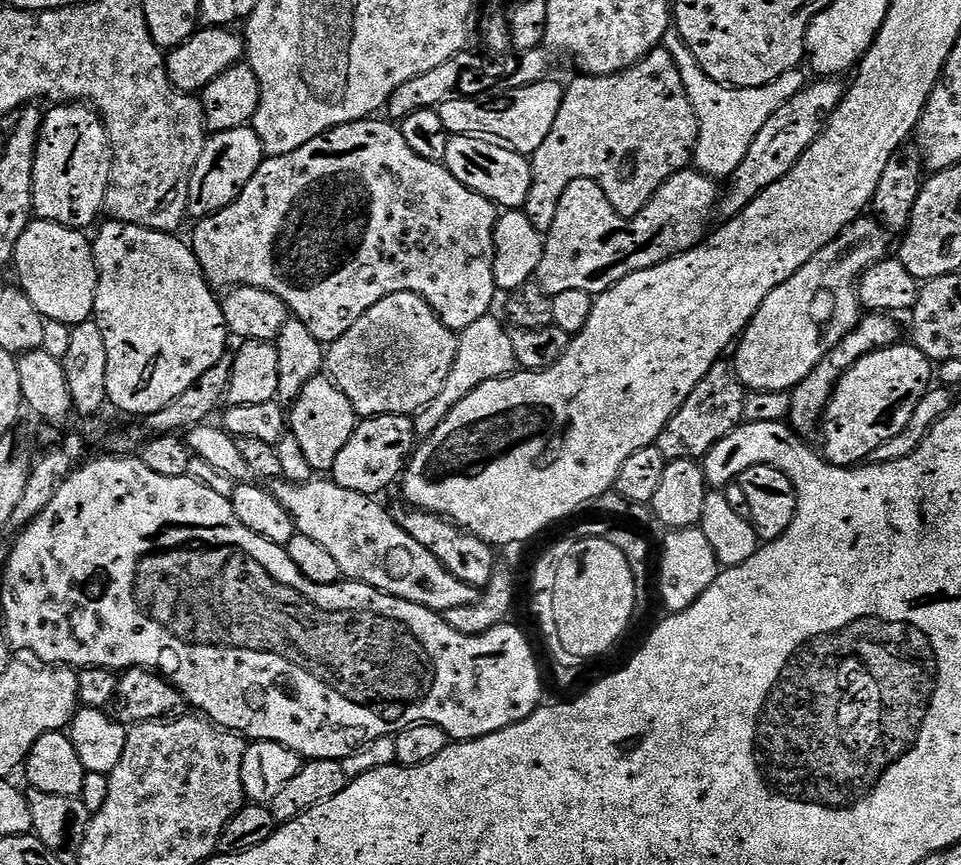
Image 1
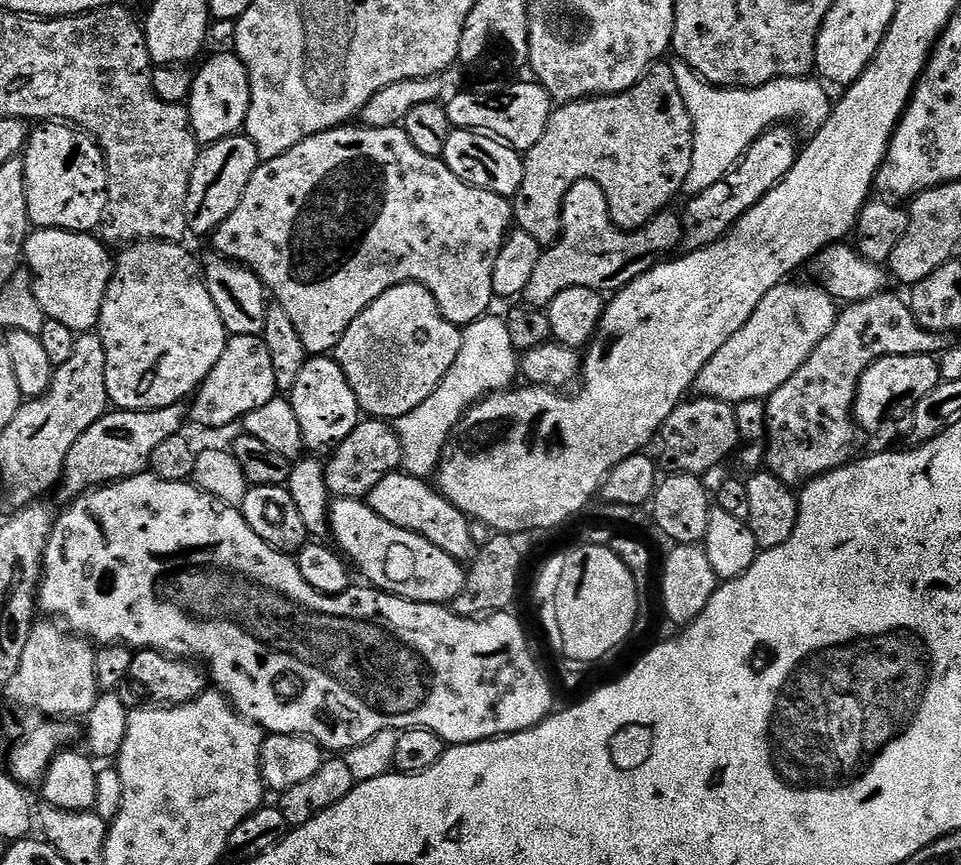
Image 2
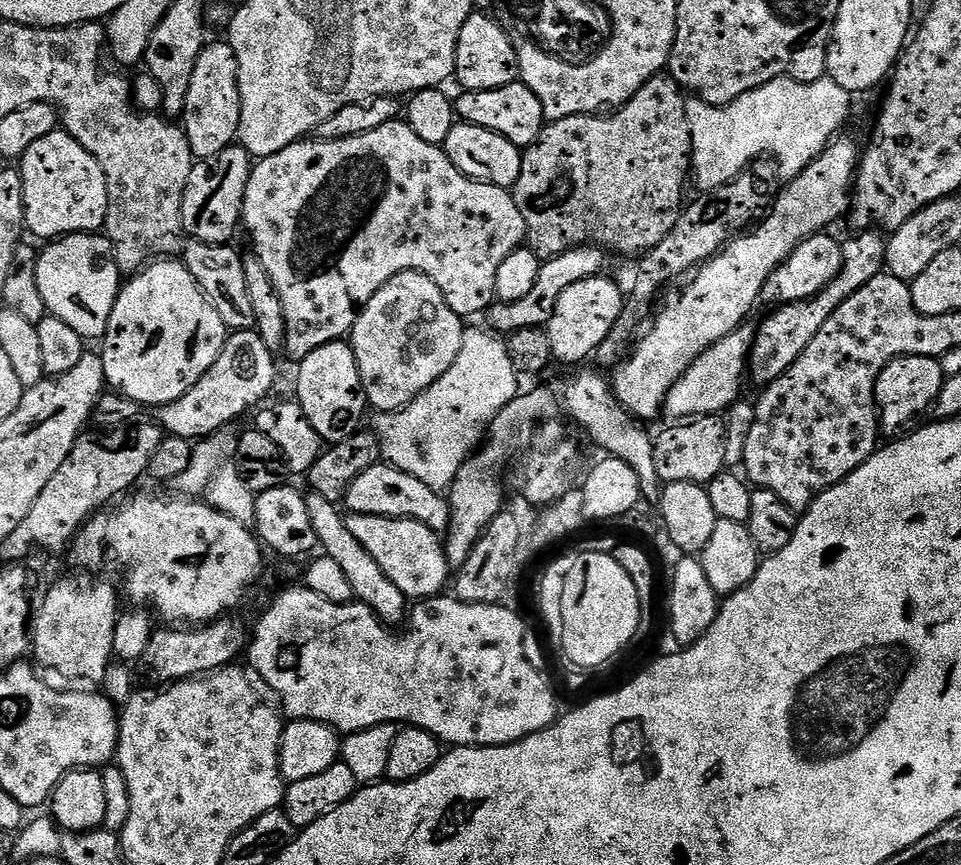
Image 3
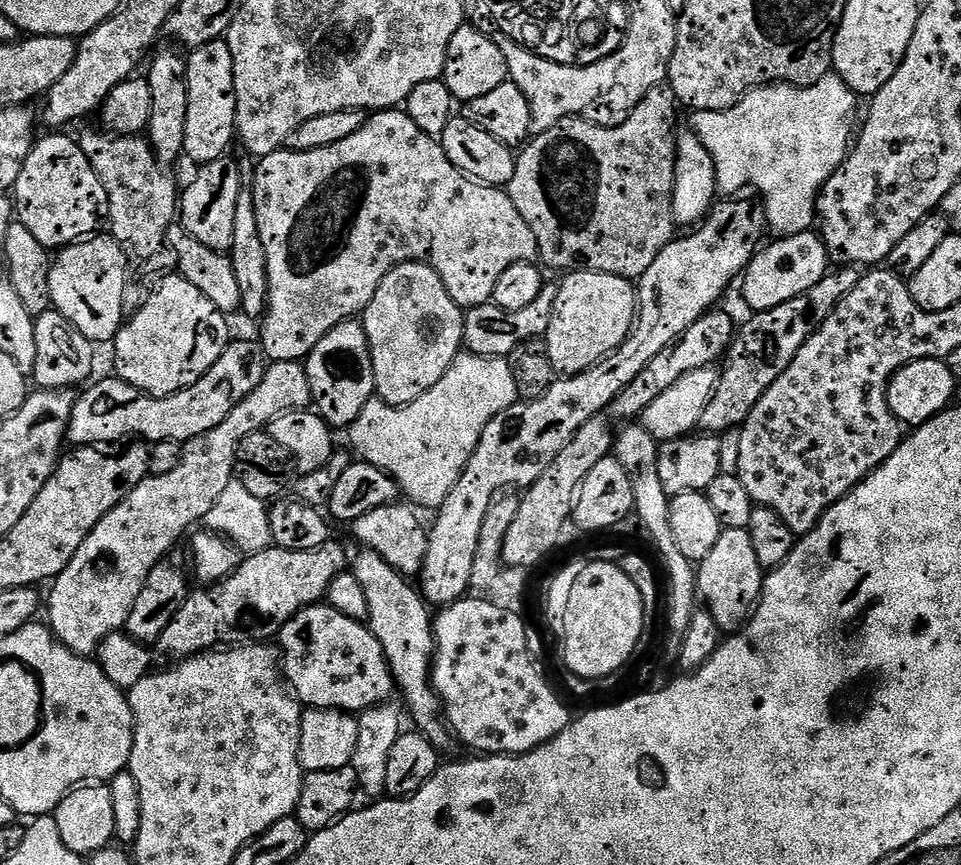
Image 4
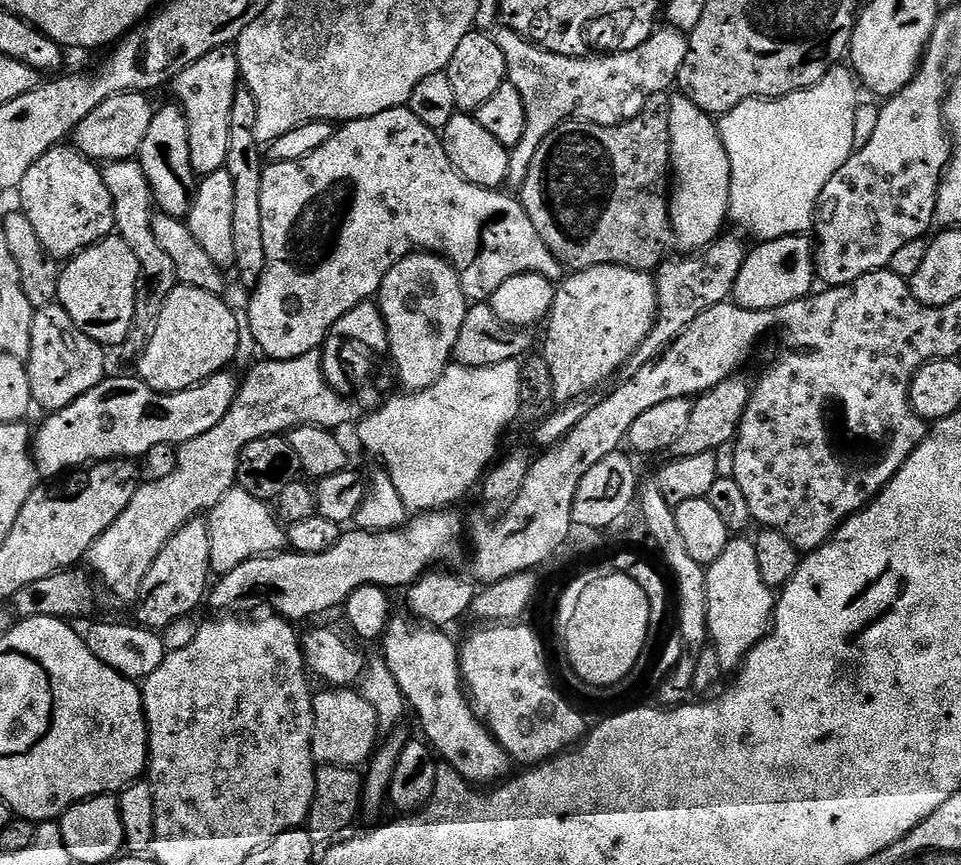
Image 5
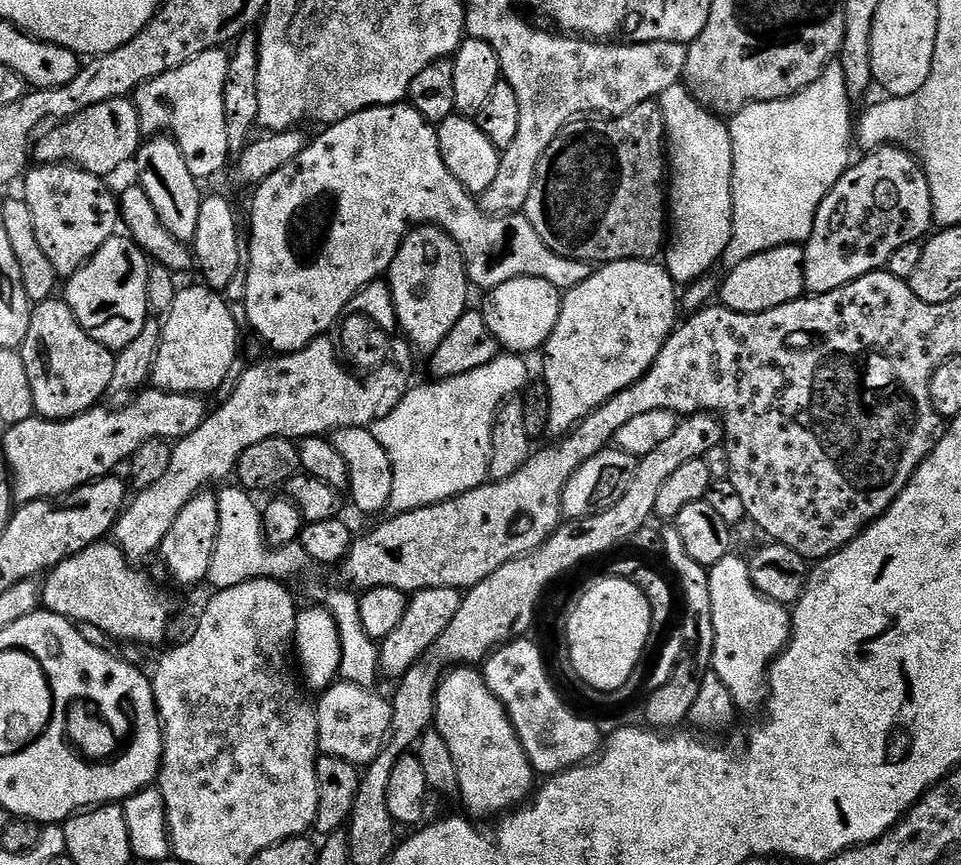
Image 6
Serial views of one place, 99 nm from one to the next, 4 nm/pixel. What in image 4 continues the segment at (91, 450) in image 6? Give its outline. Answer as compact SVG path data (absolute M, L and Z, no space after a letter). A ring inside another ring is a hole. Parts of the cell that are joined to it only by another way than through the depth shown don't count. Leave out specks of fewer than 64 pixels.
M233 339L226 346L222 358L210 366L205 376L198 378L194 386L175 392L173 396L147 396L119 378L89 383L76 397L66 433L67 443L72 446L112 446L108 444L119 445L129 438L143 438L148 442L193 440L214 430L218 422L226 422L226 418L230 418L230 410L234 410L234 406L238 406L246 394L252 393L258 382L262 382L268 365L263 348L255 339Z

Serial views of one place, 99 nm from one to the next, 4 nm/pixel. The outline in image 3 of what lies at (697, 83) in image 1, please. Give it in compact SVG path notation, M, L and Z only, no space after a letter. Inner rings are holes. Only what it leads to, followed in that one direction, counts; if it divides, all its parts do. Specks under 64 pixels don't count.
M781 78L772 80L766 86L742 94L734 102L719 108L695 98L685 99L686 114L690 122L692 135L691 179L696 180L700 192L709 192L726 182L730 182L749 167L751 160L764 156L767 152L776 155L776 164L784 178L791 178L806 170L810 162L817 160L837 139L840 127L848 120L848 111L852 108L853 97L838 82L827 78L814 82L798 82Z

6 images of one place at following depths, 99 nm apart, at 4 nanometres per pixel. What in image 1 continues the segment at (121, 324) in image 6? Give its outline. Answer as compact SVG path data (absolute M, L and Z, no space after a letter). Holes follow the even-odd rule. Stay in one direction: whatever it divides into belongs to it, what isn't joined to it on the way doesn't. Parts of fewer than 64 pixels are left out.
M33 219L22 238L18 238L15 268L19 288L34 302L45 320L75 326L93 315L98 274L92 257L92 241L83 231L58 226L49 220Z

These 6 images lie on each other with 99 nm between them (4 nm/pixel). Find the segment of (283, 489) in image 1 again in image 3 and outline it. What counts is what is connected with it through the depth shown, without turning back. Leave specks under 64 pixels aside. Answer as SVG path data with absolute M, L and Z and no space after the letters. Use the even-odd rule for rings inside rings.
M349 515L347 521L350 534L354 534L354 538L366 546L366 554L370 554L370 558L382 566L386 578L390 578L390 582L394 582L394 586L398 586L404 596L419 602L445 591L444 583L447 580L449 583L450 569L444 545L441 537L422 522L353 515Z

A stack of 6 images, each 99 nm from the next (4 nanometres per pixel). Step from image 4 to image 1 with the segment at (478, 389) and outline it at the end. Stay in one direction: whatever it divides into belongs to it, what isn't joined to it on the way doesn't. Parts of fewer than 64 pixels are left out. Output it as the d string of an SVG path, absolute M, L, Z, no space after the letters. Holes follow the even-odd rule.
M489 314L478 318L478 322L474 322L474 326L466 326L466 330L459 333L458 354L454 358L454 366L442 386L442 394L438 394L438 398L434 398L434 402L430 402L415 413L417 437L423 438L434 430L438 430L438 426L446 418L446 414L450 414L450 410L454 410L454 406L458 406L458 402L462 402L462 398L466 398L466 394L470 394L478 386L482 386L482 382L490 382L503 376L512 375L517 367L512 334L503 323L500 325L494 317L495 315Z

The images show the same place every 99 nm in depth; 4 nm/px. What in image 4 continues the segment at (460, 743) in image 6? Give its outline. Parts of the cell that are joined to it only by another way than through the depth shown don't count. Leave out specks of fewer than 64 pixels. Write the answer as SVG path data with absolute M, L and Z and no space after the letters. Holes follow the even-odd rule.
M360 550L350 560L350 570L362 590L366 593L368 607L368 629L378 638L388 659L395 687L404 695L403 707L415 727L438 750L444 750L454 736L447 723L442 719L440 697L432 686L432 662L436 654L436 633L434 616L430 605L420 595L417 585L404 576L394 566L390 566L377 552ZM408 707L408 708L407 708ZM412 715L412 716L411 716Z

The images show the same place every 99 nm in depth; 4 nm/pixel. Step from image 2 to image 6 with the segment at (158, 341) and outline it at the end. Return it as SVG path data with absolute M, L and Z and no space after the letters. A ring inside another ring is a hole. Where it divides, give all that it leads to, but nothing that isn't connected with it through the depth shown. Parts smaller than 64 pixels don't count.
M199 286L200 288L184 288L181 287L177 291L174 298L174 306L170 306L170 310L166 313L166 319L163 321L160 329L160 349L156 352L156 360L152 363L152 379L151 383L155 385L159 391L162 392L177 392L183 396L194 396L197 394L205 394L204 392L210 392L210 394L216 394L219 388L222 386L222 382L227 376L233 375L234 369L232 368L236 364L236 347L240 344L240 332L236 329L236 316L228 309L228 304L224 301L225 297L221 293L212 291L207 286Z

